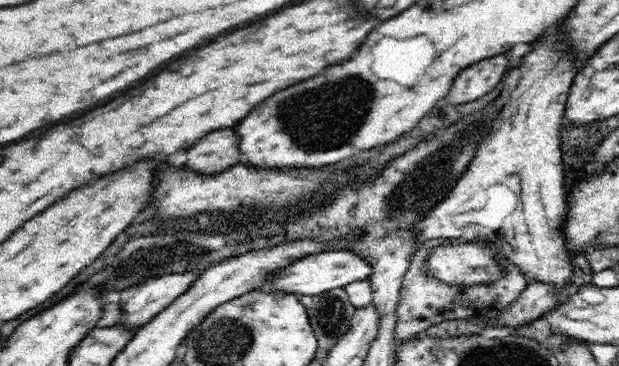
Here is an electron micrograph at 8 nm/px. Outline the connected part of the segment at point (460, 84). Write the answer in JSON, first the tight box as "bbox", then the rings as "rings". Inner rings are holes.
{"bbox":[442,54,508,105],"rings":[[[504,54],[494,56],[492,59],[482,59],[480,63],[464,67],[454,78],[450,92],[445,95],[442,102],[446,105],[456,105],[480,99],[486,93],[493,91],[502,81],[504,71],[508,67],[508,58]]]}

